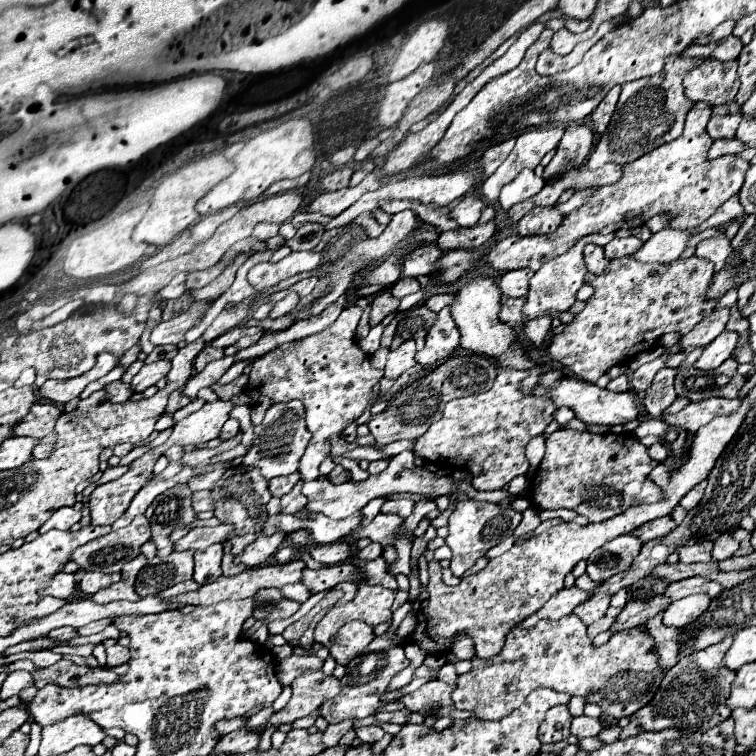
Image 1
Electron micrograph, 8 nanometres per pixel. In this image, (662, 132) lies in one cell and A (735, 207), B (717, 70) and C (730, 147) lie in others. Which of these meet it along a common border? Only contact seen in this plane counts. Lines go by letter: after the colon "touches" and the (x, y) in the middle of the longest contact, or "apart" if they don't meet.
A: apart
B: touches (683, 84)
C: apart

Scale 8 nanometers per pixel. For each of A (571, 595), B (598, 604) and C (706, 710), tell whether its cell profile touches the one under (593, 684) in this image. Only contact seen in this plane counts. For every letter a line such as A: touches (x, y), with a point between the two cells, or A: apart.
A: touches (545, 619)
B: touches (580, 618)
C: touches (651, 697)

